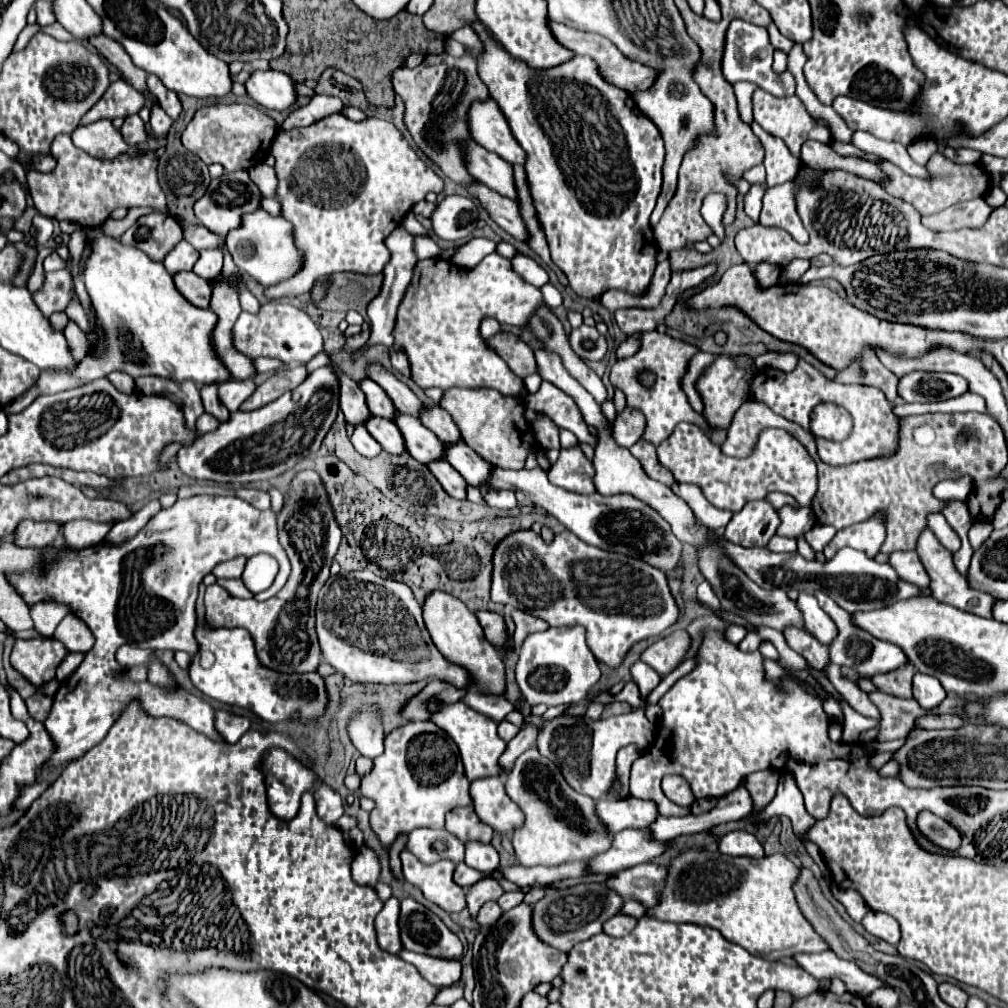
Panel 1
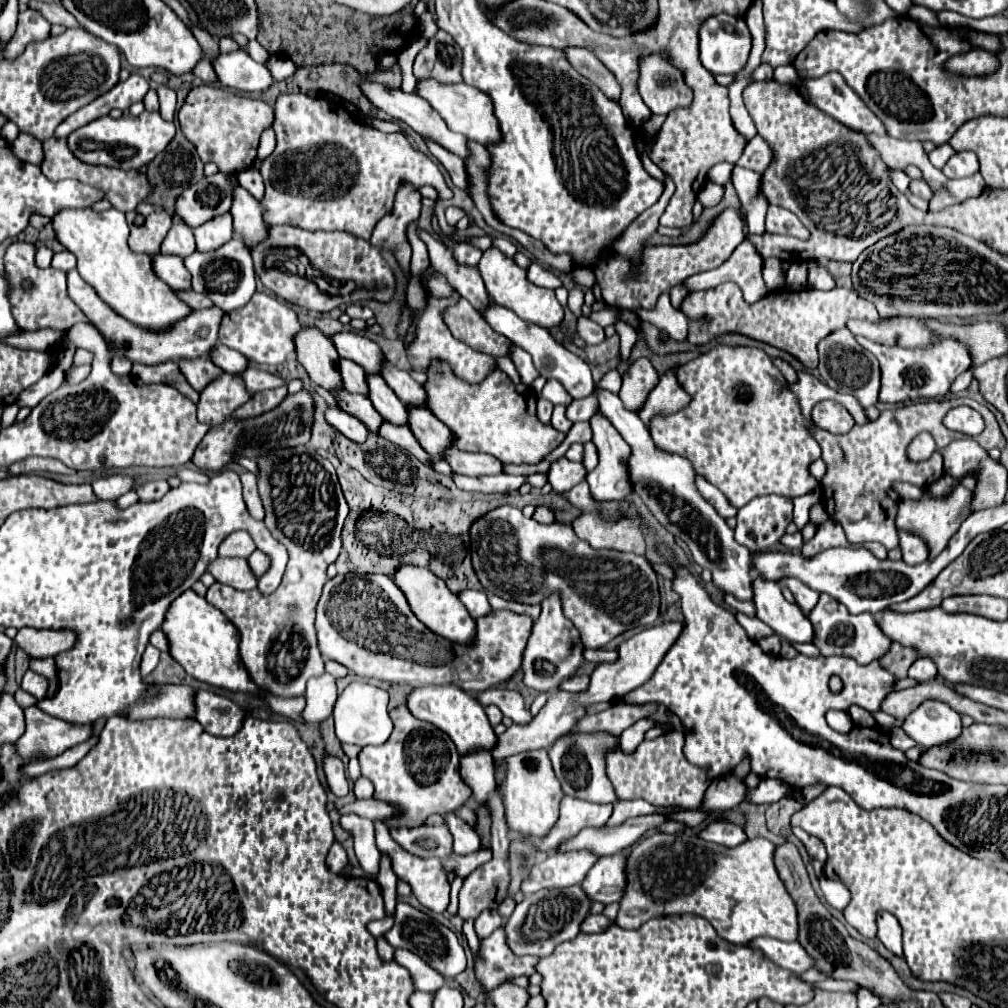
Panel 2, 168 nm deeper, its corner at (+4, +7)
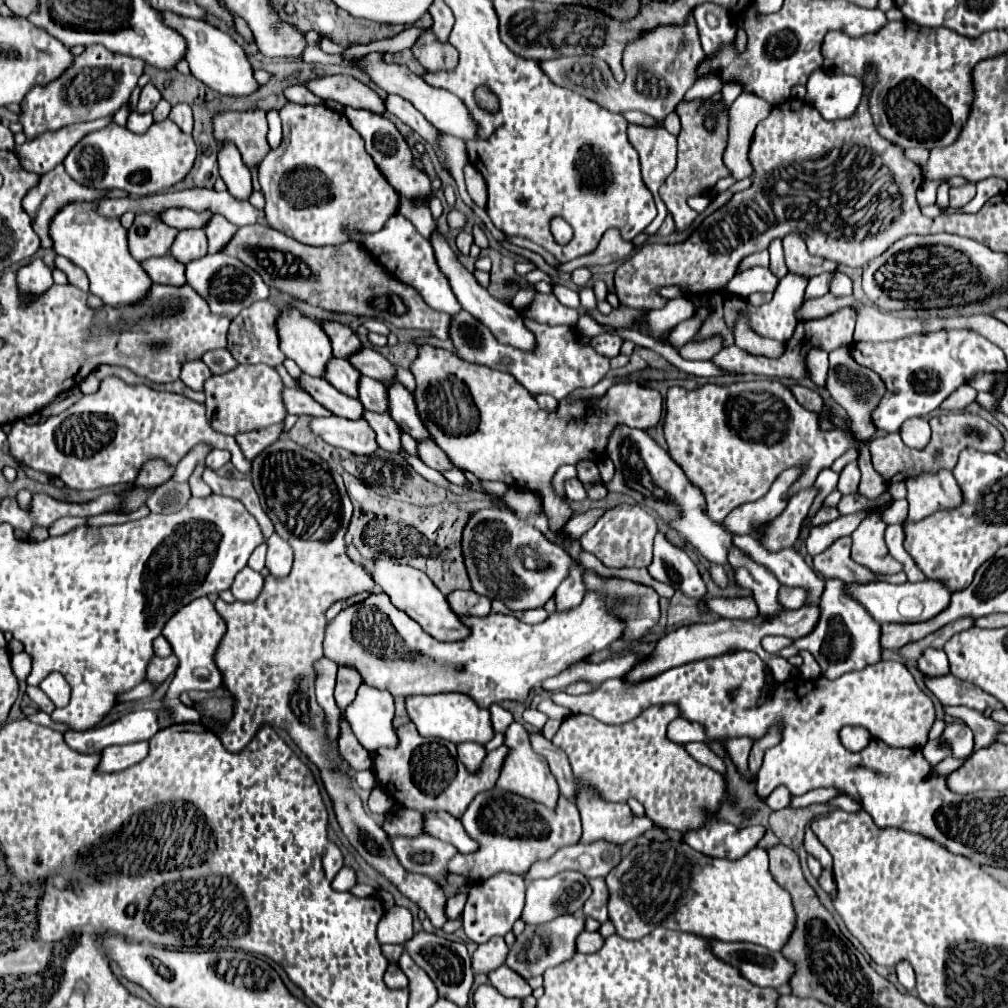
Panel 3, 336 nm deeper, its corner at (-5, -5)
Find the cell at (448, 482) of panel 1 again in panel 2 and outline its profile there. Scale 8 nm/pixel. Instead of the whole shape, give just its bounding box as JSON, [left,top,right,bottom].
[379,420,429,466]

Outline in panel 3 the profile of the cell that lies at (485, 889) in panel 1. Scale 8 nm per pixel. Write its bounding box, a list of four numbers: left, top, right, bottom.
[488,964,532,998]

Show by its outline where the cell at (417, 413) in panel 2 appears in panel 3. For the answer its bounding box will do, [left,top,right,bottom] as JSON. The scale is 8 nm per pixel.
[388,382,430,442]

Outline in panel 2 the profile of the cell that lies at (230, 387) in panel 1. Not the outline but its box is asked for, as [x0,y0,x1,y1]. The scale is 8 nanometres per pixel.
[243,368,287,392]

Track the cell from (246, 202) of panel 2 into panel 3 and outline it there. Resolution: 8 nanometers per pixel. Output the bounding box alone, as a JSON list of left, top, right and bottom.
[218,144,252,200]

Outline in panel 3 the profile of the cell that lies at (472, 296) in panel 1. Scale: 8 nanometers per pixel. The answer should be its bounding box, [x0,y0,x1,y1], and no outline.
[520,294,578,326]

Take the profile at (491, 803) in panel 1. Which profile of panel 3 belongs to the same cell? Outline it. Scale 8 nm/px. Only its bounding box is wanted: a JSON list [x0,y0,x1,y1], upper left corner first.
[458,742,486,772]

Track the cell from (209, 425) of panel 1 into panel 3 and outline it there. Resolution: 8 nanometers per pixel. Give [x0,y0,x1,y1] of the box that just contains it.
[204,364,286,436]

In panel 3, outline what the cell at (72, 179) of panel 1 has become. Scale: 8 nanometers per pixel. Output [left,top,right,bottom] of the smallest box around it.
[22,164,108,247]

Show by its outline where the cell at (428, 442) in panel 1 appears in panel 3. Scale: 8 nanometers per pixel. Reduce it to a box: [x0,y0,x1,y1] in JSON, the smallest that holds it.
[358,376,388,414]

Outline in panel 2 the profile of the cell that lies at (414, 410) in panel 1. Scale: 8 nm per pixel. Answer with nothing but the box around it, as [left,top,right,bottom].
[331,332,385,374]

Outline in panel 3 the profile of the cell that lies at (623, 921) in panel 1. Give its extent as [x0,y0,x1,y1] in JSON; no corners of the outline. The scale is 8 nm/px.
[576,932,604,954]

